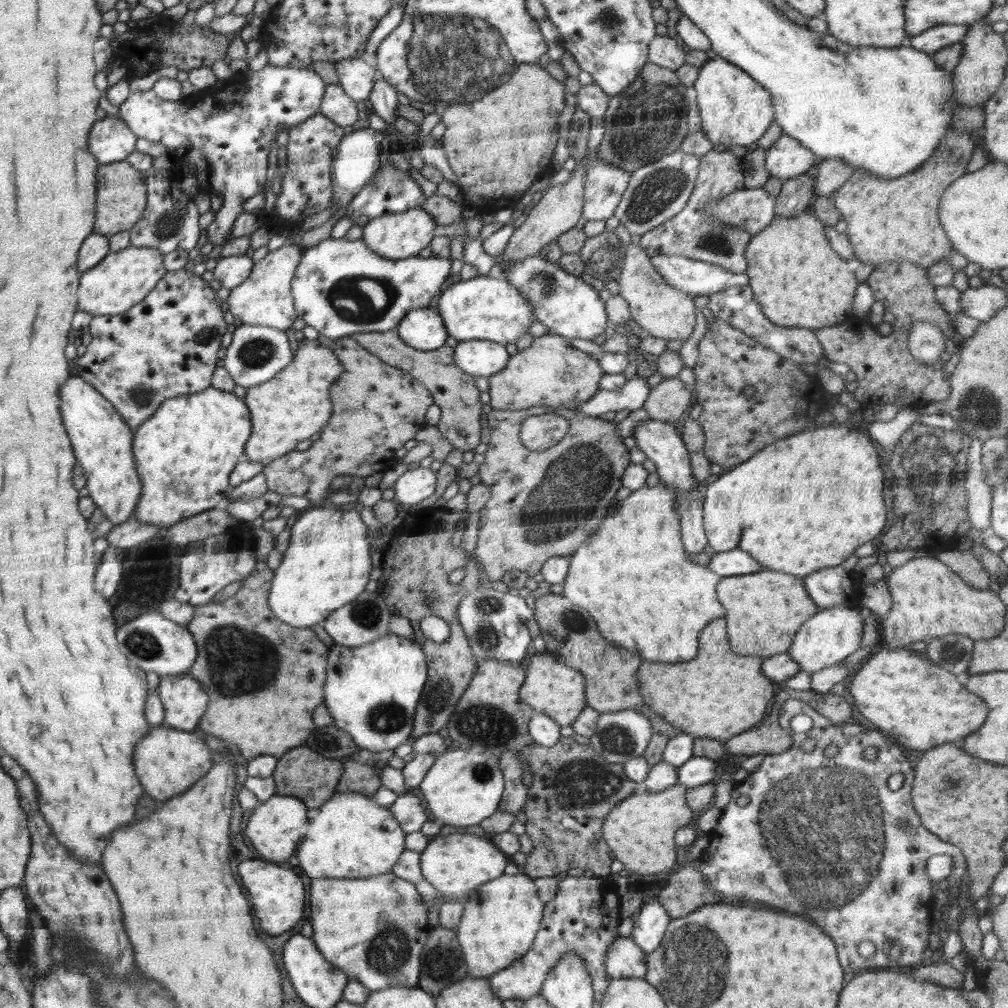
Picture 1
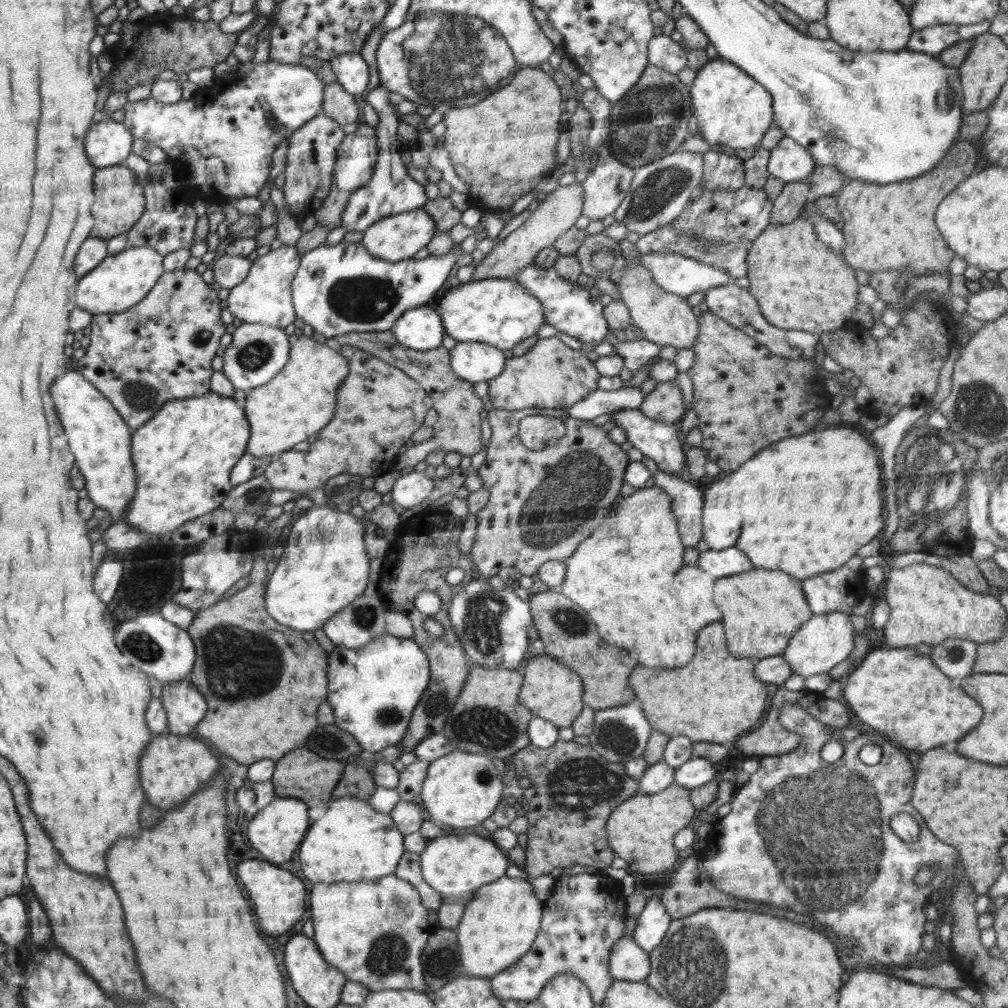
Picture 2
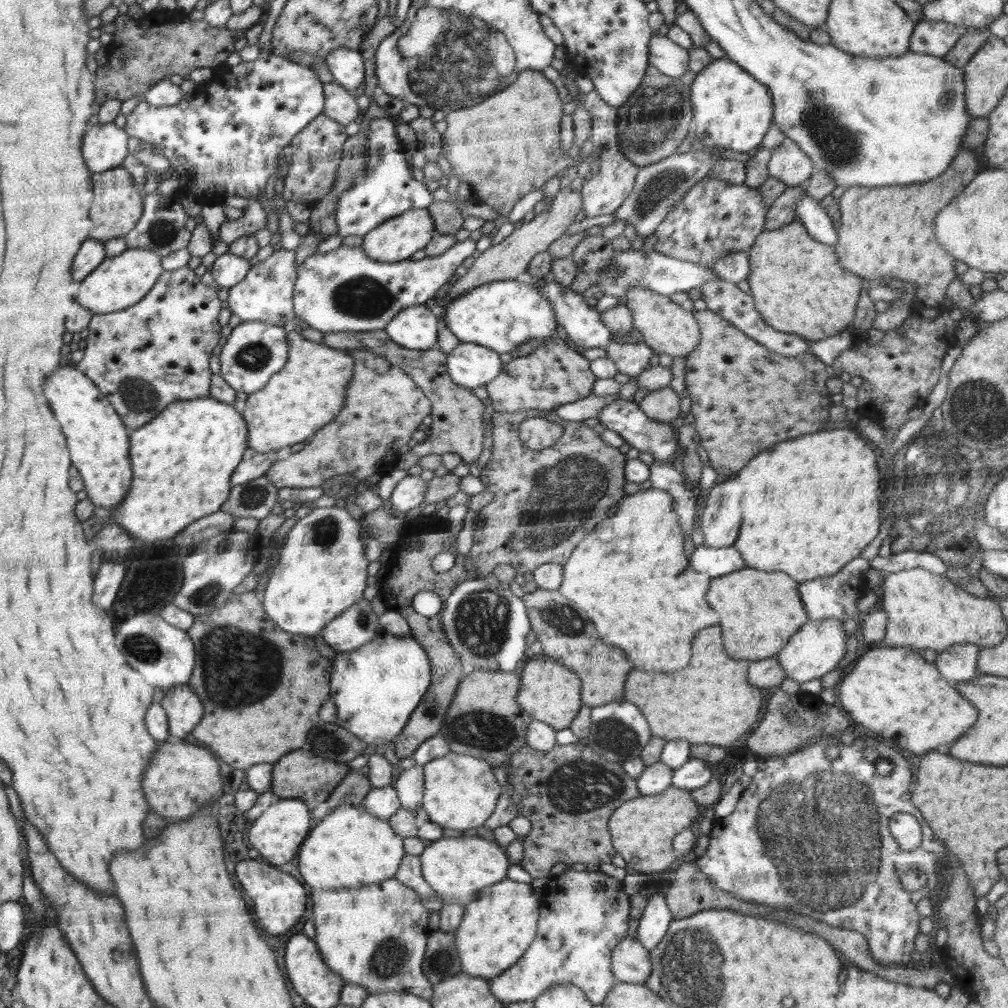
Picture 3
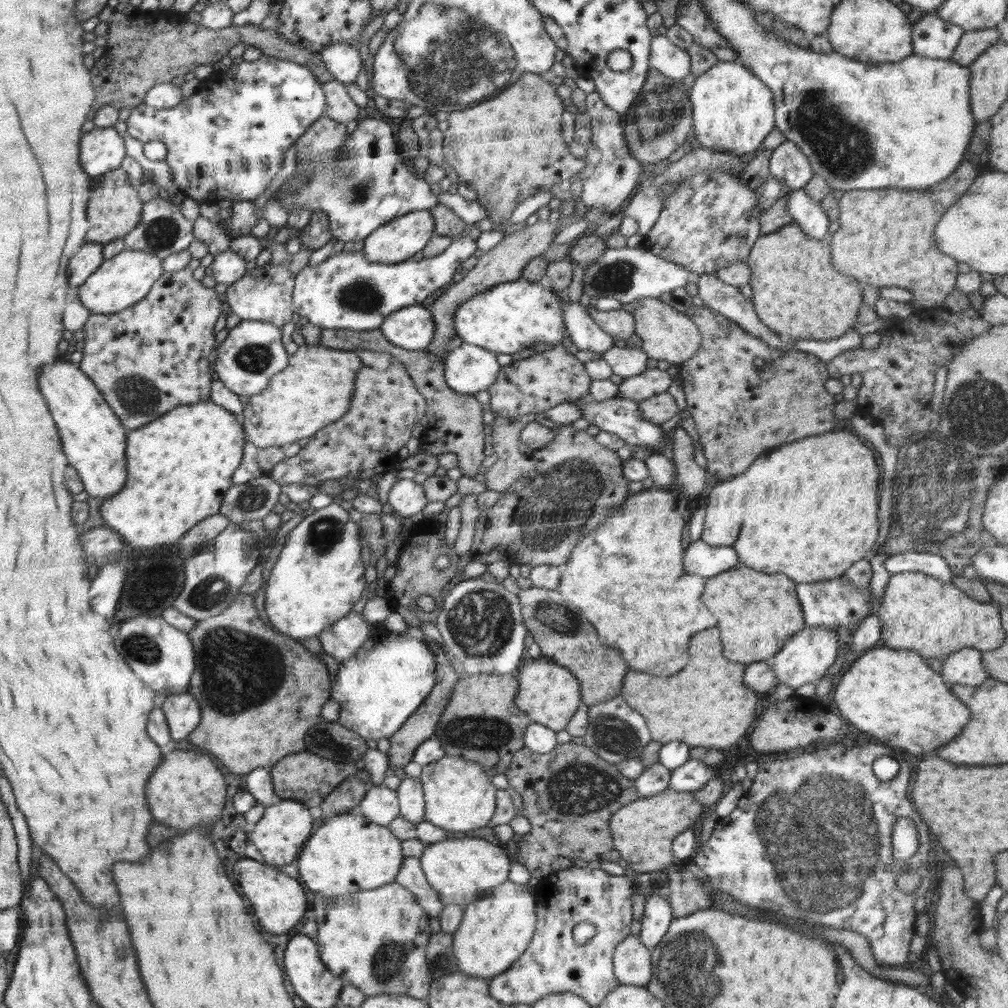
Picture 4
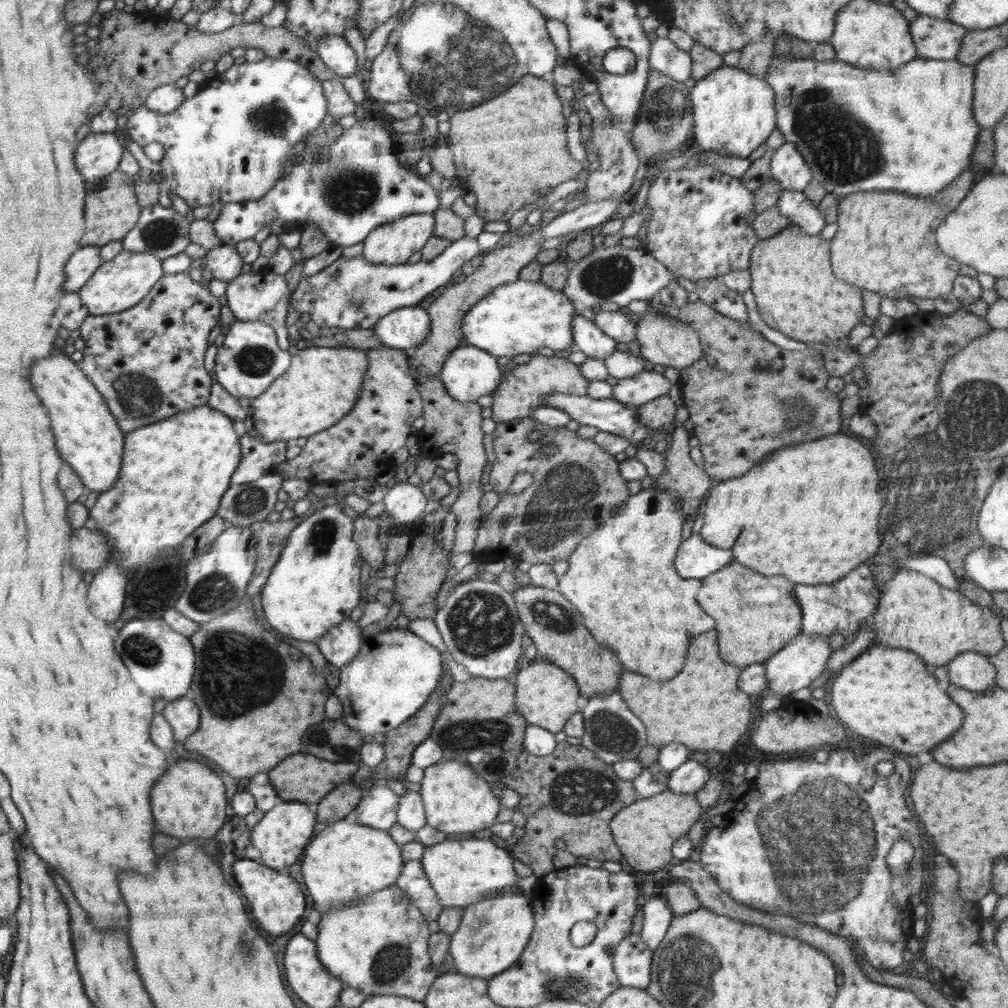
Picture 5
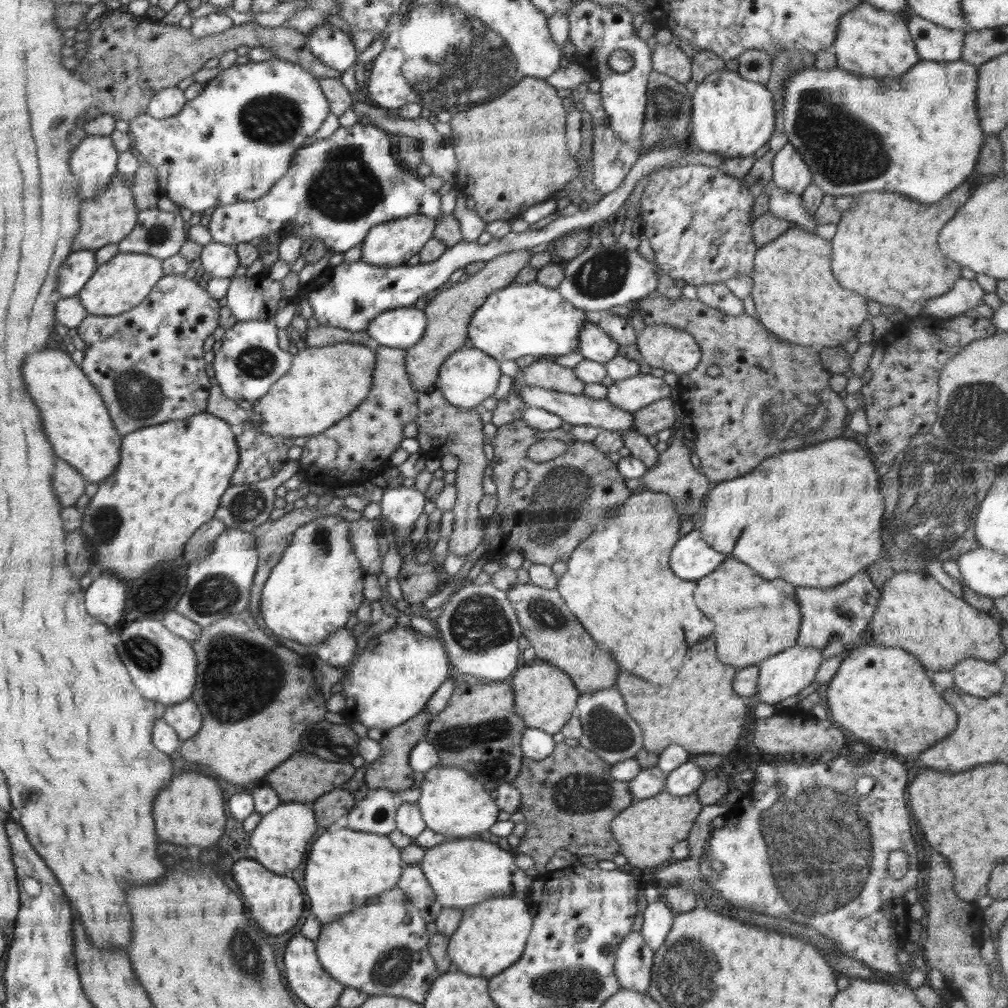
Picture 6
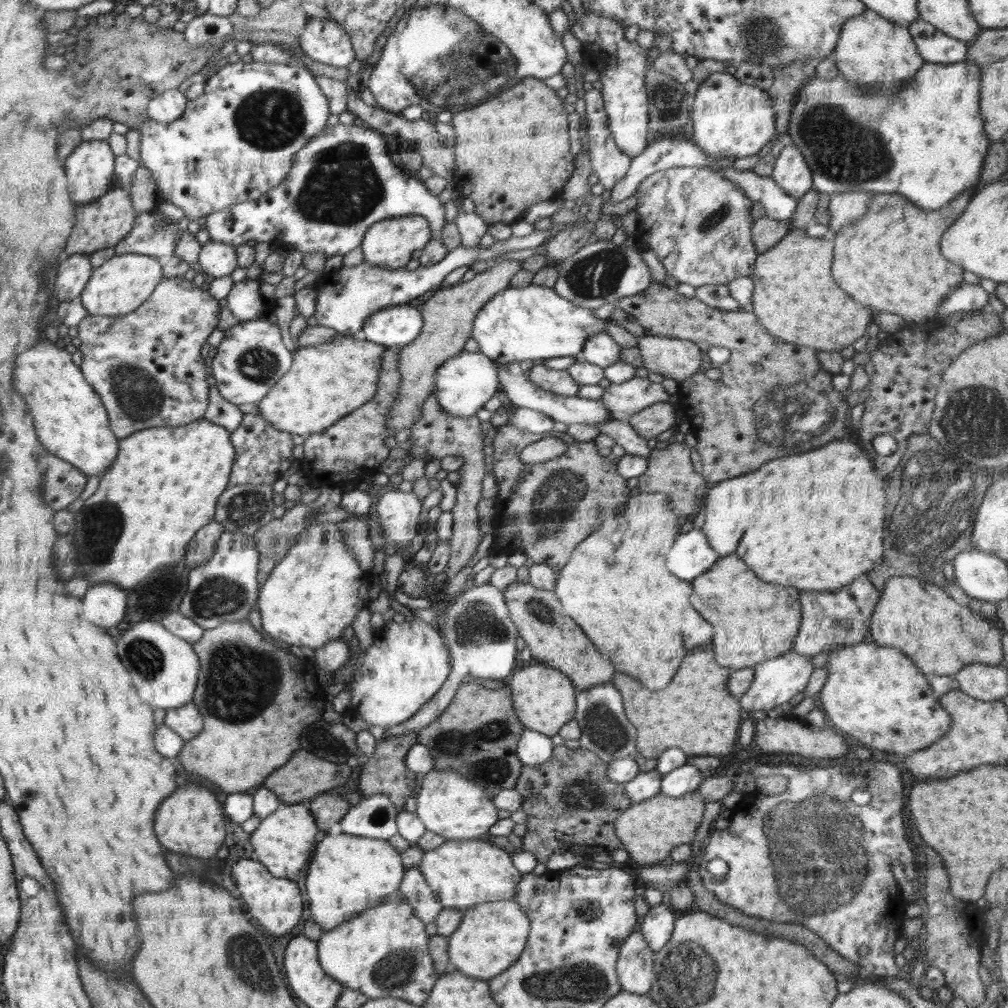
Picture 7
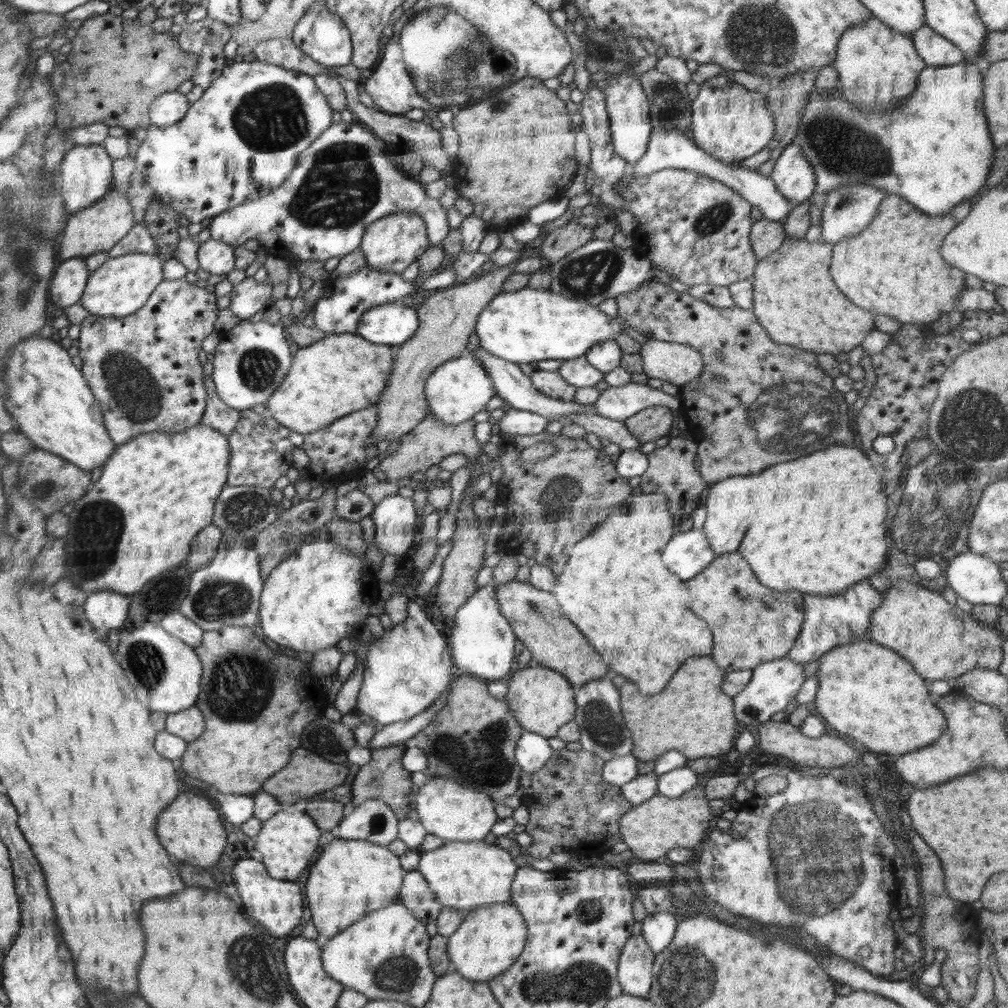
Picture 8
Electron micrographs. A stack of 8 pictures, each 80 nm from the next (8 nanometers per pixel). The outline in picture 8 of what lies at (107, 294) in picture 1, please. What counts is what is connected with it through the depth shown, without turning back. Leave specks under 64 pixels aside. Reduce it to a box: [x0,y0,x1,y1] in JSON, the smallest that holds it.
[80,253,163,317]

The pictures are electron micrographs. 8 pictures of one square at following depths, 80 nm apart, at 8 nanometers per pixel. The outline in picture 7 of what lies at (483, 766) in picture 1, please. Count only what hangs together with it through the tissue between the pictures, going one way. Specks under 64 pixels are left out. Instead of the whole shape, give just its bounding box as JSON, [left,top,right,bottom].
[416,770,500,840]

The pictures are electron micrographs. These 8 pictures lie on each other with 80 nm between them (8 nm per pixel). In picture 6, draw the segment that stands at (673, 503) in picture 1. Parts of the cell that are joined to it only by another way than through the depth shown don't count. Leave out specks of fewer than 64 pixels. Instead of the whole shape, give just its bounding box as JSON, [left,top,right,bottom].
[555,490,715,686]

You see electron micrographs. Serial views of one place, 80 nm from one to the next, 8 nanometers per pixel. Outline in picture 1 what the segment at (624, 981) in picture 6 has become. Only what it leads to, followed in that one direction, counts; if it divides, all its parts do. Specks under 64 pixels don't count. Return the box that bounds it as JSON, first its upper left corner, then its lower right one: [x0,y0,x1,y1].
[605,936,646,979]

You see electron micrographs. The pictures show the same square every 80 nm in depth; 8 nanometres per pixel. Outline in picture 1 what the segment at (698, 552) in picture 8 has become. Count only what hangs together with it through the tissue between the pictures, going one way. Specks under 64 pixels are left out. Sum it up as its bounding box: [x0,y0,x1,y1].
[707,549,763,577]

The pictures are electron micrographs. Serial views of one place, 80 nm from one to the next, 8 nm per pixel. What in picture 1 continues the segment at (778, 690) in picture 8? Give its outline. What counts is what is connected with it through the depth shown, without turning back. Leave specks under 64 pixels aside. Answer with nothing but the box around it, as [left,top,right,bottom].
[787,604,864,674]

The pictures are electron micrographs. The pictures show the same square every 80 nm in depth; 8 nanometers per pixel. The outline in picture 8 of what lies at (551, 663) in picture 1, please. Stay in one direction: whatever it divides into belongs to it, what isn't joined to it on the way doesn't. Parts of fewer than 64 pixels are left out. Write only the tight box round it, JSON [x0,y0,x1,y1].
[507,663,576,738]

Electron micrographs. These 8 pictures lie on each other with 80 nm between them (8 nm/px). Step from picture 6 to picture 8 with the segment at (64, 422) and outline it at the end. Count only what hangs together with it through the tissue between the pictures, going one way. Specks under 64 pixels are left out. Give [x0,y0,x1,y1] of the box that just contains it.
[1,334,117,470]

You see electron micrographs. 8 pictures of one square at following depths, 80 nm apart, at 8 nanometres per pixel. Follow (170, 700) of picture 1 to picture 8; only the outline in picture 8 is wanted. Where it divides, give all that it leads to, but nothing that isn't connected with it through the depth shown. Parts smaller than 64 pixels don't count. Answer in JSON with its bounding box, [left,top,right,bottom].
[165,706,205,743]

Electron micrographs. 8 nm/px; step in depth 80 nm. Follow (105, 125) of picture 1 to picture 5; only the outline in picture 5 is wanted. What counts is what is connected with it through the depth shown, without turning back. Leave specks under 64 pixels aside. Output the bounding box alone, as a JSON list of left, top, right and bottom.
[75,133,125,194]

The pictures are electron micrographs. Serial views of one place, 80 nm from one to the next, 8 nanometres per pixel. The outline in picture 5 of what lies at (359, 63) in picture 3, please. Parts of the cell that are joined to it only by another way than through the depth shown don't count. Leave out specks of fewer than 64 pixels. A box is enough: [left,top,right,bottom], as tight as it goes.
[313,35,356,76]

